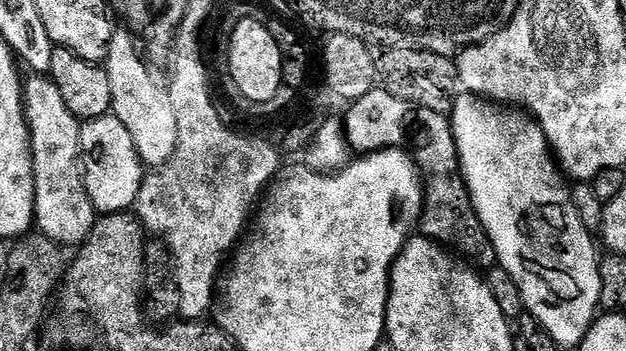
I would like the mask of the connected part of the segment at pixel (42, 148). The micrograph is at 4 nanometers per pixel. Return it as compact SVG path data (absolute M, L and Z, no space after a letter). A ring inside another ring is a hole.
M45 76L30 78L24 85L24 116L31 132L35 224L42 235L55 243L75 248L86 241L97 221L97 211L86 192L79 163L81 122L65 106L54 81Z

